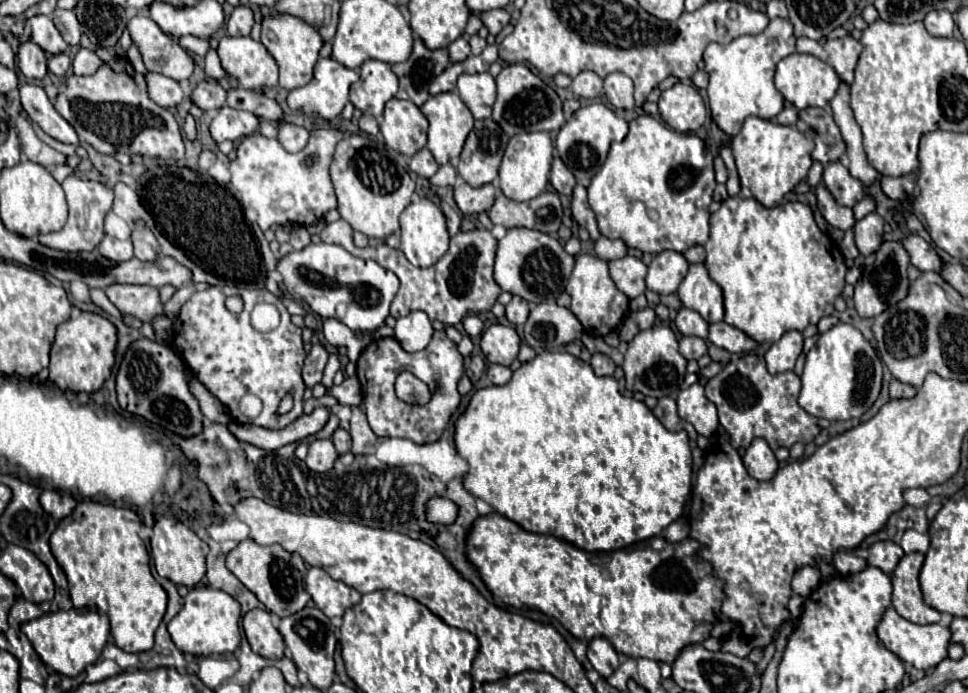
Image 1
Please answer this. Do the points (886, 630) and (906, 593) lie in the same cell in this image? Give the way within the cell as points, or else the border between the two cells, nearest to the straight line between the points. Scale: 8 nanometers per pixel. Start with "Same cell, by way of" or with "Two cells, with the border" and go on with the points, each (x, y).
Two cells, with the border (892, 606), (901, 617), (911, 621), (911, 623), (921, 625), (939, 624)

